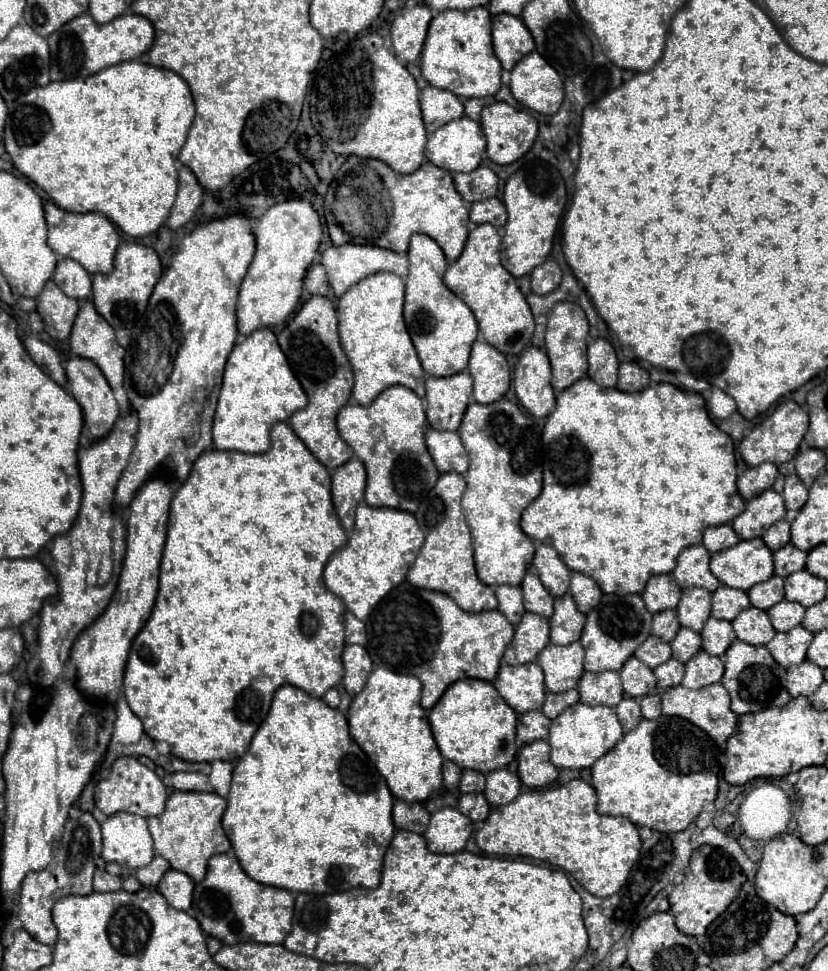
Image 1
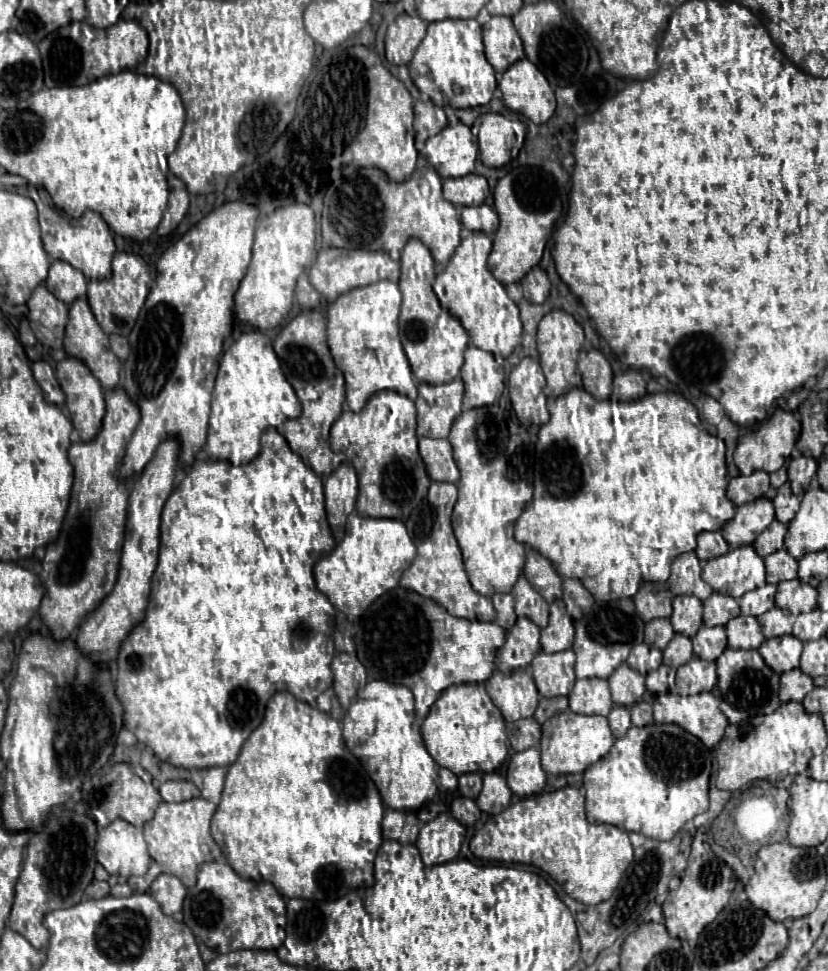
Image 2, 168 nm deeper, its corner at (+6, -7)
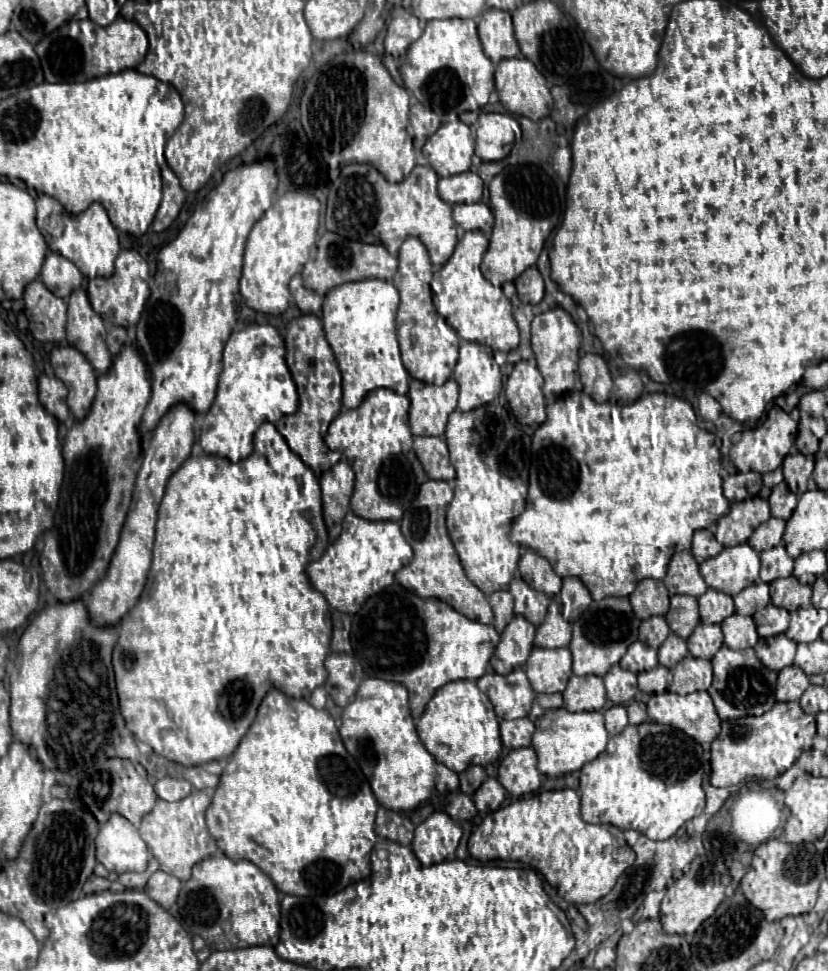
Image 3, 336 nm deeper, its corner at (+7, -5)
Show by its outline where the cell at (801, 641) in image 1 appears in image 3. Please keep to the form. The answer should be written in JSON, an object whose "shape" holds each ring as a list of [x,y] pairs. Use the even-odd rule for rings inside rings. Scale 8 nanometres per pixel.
{"shape":[[[782,633],[782,635],[760,639],[758,645],[754,647],[754,651],[756,651],[758,659],[764,663],[764,667],[768,667],[772,671],[780,671],[794,663],[796,643]]]}

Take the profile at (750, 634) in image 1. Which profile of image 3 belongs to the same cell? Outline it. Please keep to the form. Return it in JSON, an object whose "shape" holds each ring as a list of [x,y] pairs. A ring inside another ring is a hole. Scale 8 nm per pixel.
{"shape":[[[730,615],[722,623],[722,633],[724,633],[724,643],[732,649],[748,649],[758,643],[758,631],[750,615]]]}

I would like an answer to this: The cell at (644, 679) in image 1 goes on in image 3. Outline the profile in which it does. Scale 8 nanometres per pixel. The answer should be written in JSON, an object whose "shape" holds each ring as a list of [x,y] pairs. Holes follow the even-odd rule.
{"shape":[[[614,665],[608,675],[604,675],[604,683],[606,683],[606,695],[612,703],[616,705],[626,705],[634,699],[634,695],[638,693],[638,681],[636,681],[636,673],[622,669],[620,665]]]}

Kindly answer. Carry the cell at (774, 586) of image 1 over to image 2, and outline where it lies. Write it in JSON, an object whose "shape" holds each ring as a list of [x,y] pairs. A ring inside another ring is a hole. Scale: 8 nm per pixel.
{"shape":[[[761,585],[749,593],[745,593],[741,599],[739,599],[739,607],[741,607],[741,615],[753,615],[753,617],[759,617],[763,615],[765,611],[773,609],[775,607],[775,591],[777,587],[775,585]]]}

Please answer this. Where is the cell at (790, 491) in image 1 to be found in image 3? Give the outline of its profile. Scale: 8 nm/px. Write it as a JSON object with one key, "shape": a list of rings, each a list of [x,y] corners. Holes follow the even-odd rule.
{"shape":[[[782,481],[780,485],[776,485],[772,489],[772,495],[768,499],[770,503],[770,511],[772,511],[772,517],[778,517],[778,519],[788,519],[792,515],[792,511],[796,509],[796,495],[788,489],[788,485]]]}

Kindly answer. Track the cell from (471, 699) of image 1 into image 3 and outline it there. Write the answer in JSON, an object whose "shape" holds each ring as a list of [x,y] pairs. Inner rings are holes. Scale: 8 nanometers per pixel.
{"shape":[[[468,679],[452,681],[440,687],[430,699],[430,705],[426,705],[426,711],[420,717],[416,731],[428,753],[456,773],[462,773],[470,765],[484,767],[488,763],[494,763],[498,761],[502,751],[500,725],[494,707],[490,699],[478,689],[476,681]]]}

